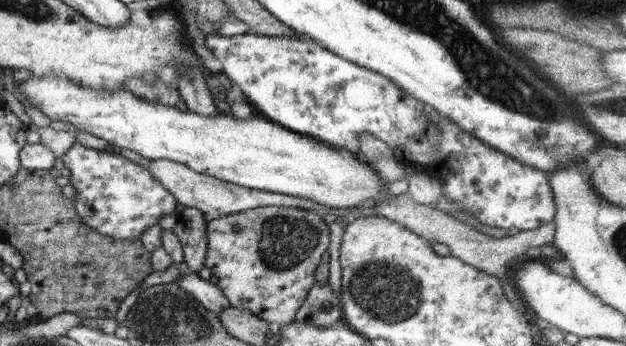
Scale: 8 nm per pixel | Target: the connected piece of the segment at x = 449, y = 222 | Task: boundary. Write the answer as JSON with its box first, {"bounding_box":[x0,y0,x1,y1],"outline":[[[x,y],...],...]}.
{"bounding_box":[373,193,555,321],"outline":[[[406,193],[398,195],[395,199],[384,201],[383,203],[373,206],[376,214],[388,218],[392,222],[404,226],[404,228],[412,231],[414,235],[418,235],[431,244],[440,242],[446,244],[450,249],[450,254],[466,264],[472,265],[474,268],[480,269],[482,272],[487,272],[490,276],[497,276],[502,282],[504,295],[514,302],[514,305],[519,311],[526,313],[528,321],[533,321],[533,314],[527,306],[521,302],[515,295],[512,286],[508,283],[506,271],[509,265],[515,262],[517,257],[525,258],[527,249],[533,246],[544,246],[544,244],[553,243],[555,236],[555,226],[553,222],[543,224],[540,228],[534,228],[525,231],[514,231],[507,234],[503,238],[491,238],[490,236],[476,231],[472,226],[459,221],[457,217],[445,213],[440,209],[417,203],[411,196]]]}

